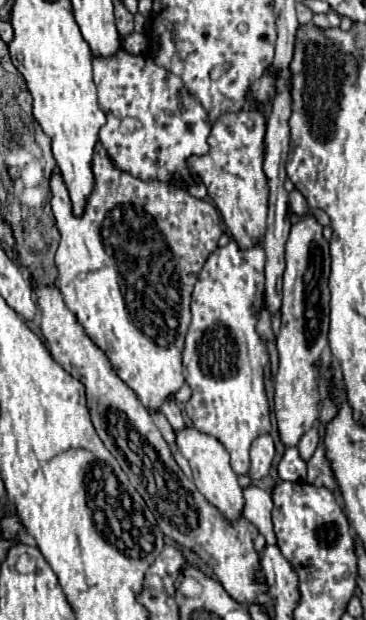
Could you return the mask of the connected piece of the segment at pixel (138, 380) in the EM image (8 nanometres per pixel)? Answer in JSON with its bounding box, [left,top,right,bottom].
[51,144,223,414]

